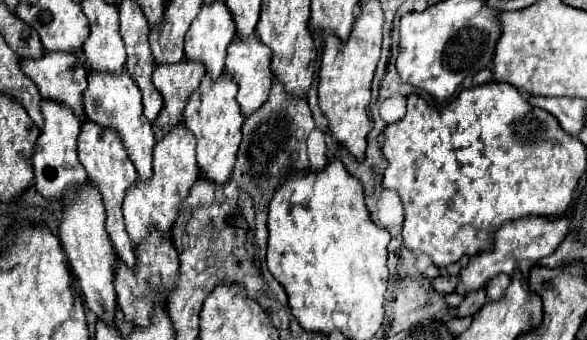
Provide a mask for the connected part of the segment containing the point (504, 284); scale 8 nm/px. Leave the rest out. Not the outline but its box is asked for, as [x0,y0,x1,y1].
[486,274,510,300]

